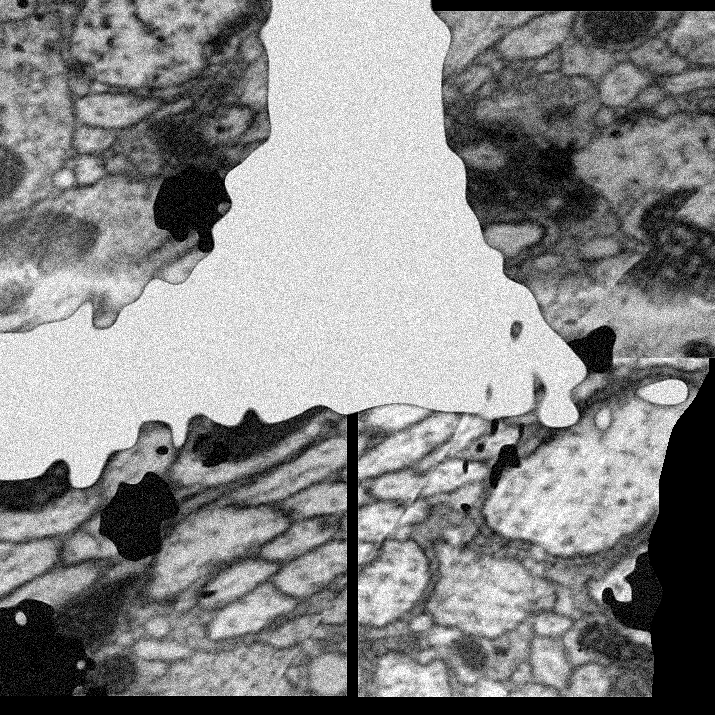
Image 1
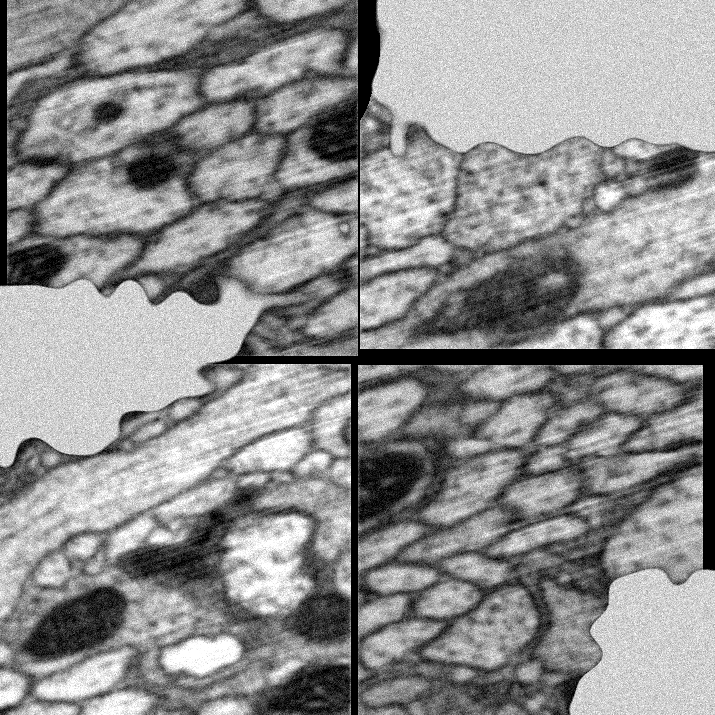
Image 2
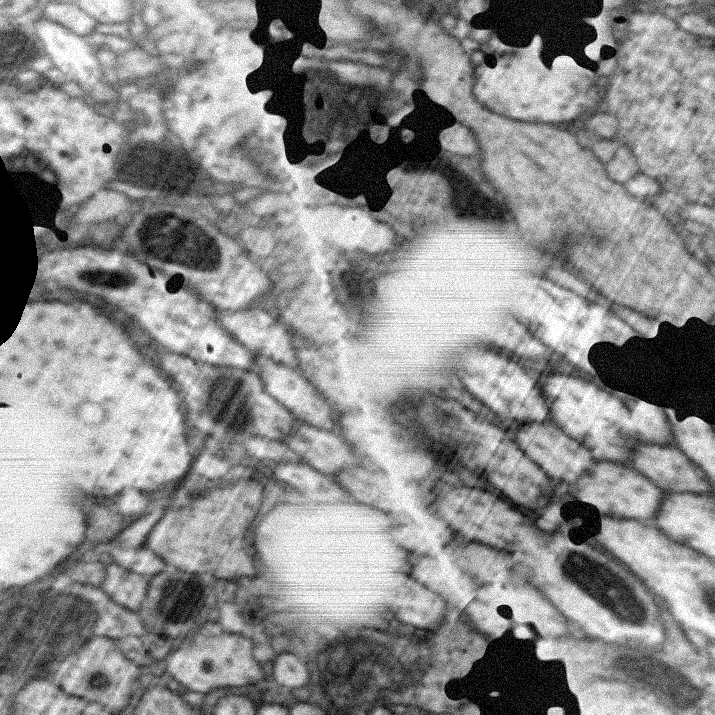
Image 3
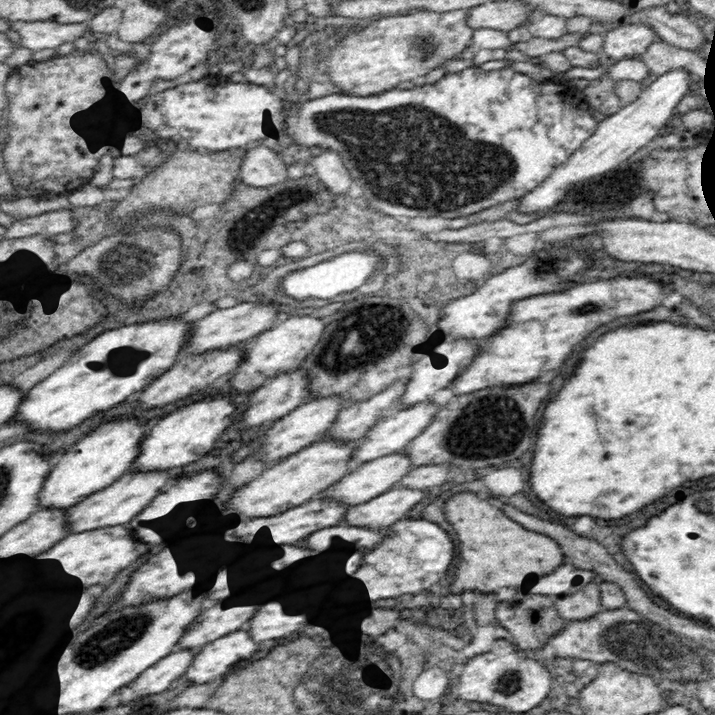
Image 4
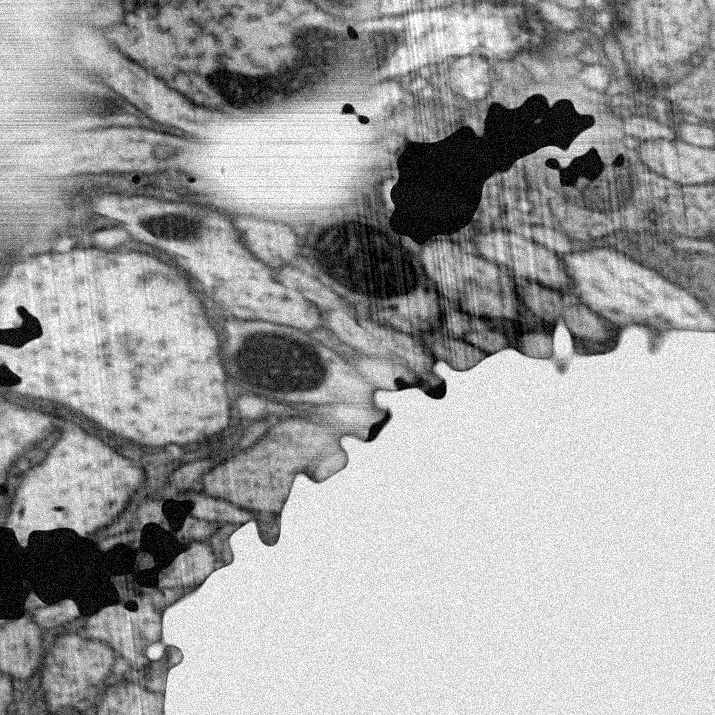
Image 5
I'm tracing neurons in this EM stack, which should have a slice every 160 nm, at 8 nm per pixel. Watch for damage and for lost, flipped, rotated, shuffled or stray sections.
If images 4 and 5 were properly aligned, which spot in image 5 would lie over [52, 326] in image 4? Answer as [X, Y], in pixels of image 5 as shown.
[667, 242]

